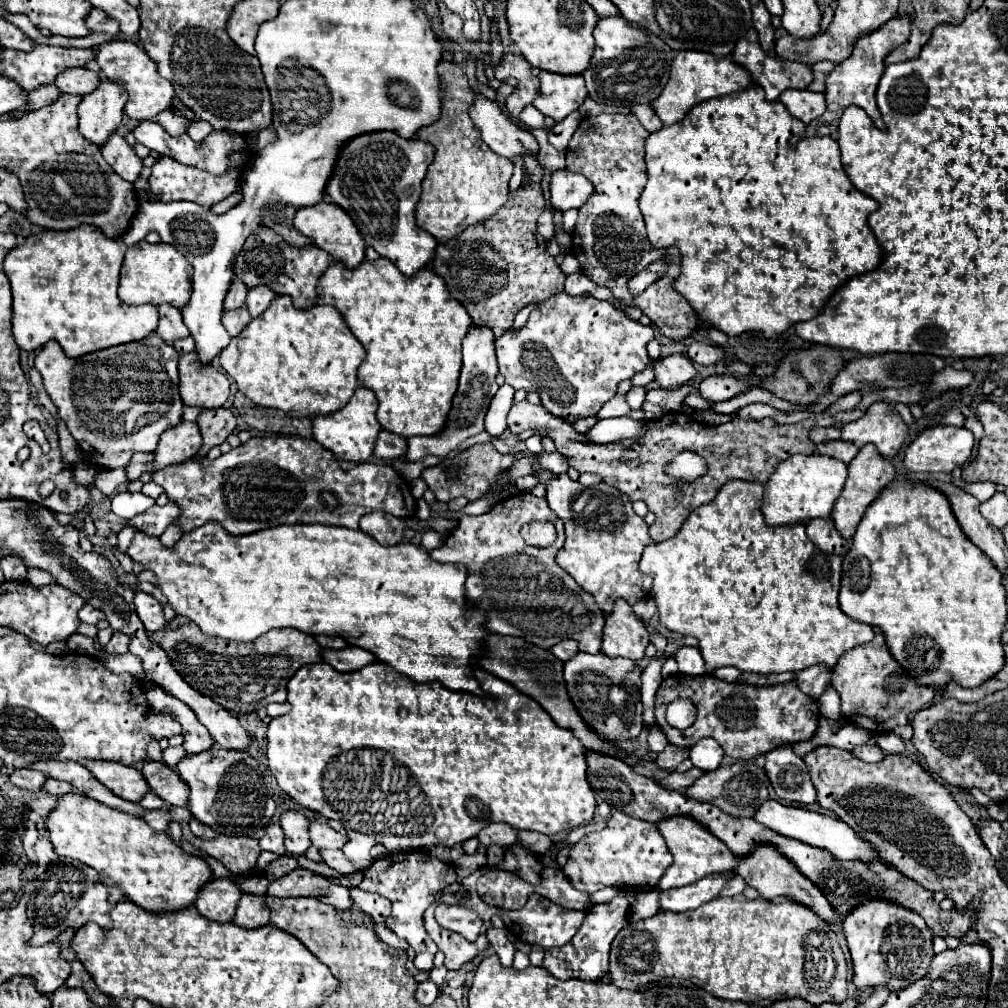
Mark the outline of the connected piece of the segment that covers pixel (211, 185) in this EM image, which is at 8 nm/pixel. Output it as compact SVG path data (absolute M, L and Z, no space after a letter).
M238 151L230 153L228 171L222 175L212 175L210 171L198 167L188 167L172 157L158 157L156 163L152 165L152 175L148 179L148 185L160 201L196 201L204 207L212 207L214 203L228 197L240 185L240 175L242 175L242 153Z

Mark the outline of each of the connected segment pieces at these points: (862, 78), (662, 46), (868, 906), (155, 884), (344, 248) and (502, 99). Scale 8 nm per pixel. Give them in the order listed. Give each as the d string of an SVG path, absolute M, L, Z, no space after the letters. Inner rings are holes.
M894 17L890 19L888 23L884 23L884 27L878 27L876 31L872 31L870 35L864 35L856 41L854 45L854 51L848 59L844 59L844 63L836 65L834 71L828 75L826 79L826 103L828 103L828 109L824 111L824 115L816 121L812 121L808 127L806 127L806 135L836 135L836 129L838 129L838 121L844 113L846 107L850 105L858 105L862 107L870 119L874 121L874 125L878 129L884 129L884 121L882 121L882 115L878 111L878 105L876 105L876 87L878 87L878 81L886 69L886 63L884 63L884 57L900 43L904 43L910 35L910 19L900 19L900 17Z
M614 15L608 19L598 19L594 29L594 55L590 59L590 67L582 73L588 93L594 101L604 105L636 105L636 103L650 103L654 101L668 77L670 77L670 63L676 55L660 37L648 35L642 27L636 27L624 21L622 15ZM642 47L642 55L634 55L632 51Z
M868 899L856 905L844 919L844 935L854 963L854 985L858 989L886 985L894 991L908 987L926 975L932 951L932 931L926 921L906 907L886 899Z
M66 793L58 795L56 807L46 819L48 839L54 847L54 853L60 857L70 857L80 863L94 867L100 873L100 879L108 885L120 887L130 901L148 909L148 911L176 911L194 903L198 889L212 877L206 861L198 855L188 855L178 847L166 833L156 833L142 817L122 813L118 809L106 807L86 795Z
M320 201L320 203L316 203L316 205L296 209L294 227L296 227L302 235L308 235L310 239L314 239L314 245L316 245L316 247L328 251L328 253L334 255L338 261L346 263L346 267L356 267L356 265L360 265L362 259L364 259L366 243L364 243L360 231L356 231L356 225L352 223L350 215L348 215L346 211L342 211L342 207L336 207L334 203Z
M502 84L501 87L496 91L498 106L501 108L501 111L506 116L508 115L506 107L506 99L510 94L513 93L513 91L514 87L509 84Z

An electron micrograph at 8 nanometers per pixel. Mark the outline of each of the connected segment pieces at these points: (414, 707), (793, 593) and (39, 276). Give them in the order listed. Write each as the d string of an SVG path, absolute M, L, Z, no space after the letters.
M314 663L314 665L304 665L296 671L296 675L288 683L288 701L292 705L290 713L276 717L268 725L268 745L266 745L266 755L268 755L268 767L272 775L278 781L278 787L288 793L292 799L296 799L302 807L312 809L322 813L328 819L338 819L344 823L346 831L352 837L352 843L344 845L344 855L346 859L354 865L356 871L364 871L370 861L370 849L376 843L384 843L384 847L394 853L394 851L414 851L420 847L428 845L444 845L452 847L456 843L464 843L466 839L474 837L480 829L488 827L490 823L510 823L516 829L530 829L546 835L554 835L558 831L574 829L578 825L590 823L596 811L596 799L594 793L586 781L586 761L584 761L584 745L572 735L572 731L556 727L552 723L552 717L528 695L522 691L516 691L510 683L504 683L504 679L496 679L494 675L488 675L484 669L474 671L484 695L474 695L466 691L452 691L448 687L441 686L437 682L437 687L432 685L420 685L406 675L400 675L396 669L384 663L372 663L366 665L358 671L352 673L340 673L334 671L332 665L328 663Z
M732 481L726 483L718 493L716 499L712 499L712 503L706 503L702 507L698 507L696 511L692 511L692 515L684 521L682 529L668 541L662 543L652 543L644 549L644 555L640 559L640 571L652 577L652 599L656 601L658 607L658 615L660 615L660 623L670 629L676 631L680 635L692 635L698 639L700 643L700 653L706 661L706 671L712 673L718 667L726 667L732 665L740 671L750 671L750 673L784 673L784 671L802 671L810 665L816 663L824 663L828 667L834 667L838 657L844 651L850 651L862 643L872 641L874 631L872 627L868 627L866 623L858 623L854 619L850 619L848 615L844 615L844 611L838 607L838 589L840 589L840 575L842 575L842 559L836 555L828 555L828 553L818 553L814 543L808 539L806 535L806 527L804 525L792 525L792 527L768 527L764 523L762 517L762 497L764 497L764 485L760 483L748 483L748 481Z
M76 227L76 231L46 229L14 247L4 259L4 273L12 285L12 331L18 347L22 351L34 351L56 339L68 357L80 357L112 345L140 341L154 333L158 327L158 309L154 305L126 305L116 293L124 251L126 245L122 239L108 239L96 227Z

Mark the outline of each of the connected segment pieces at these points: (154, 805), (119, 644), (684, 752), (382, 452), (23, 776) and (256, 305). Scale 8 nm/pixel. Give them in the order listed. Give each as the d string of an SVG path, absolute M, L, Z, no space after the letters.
M154 791L146 793L146 797L142 797L140 805L142 805L144 809L162 809L162 807L166 807L164 799L160 799L160 797L158 797Z
M114 631L110 643L106 645L106 653L128 653L128 645L130 645L130 639L128 635L120 633L120 631Z
M668 743L666 749L658 755L656 765L658 765L660 769L676 769L684 759L688 759L688 749Z
M380 431L376 447L374 447L374 455L380 459L398 459L402 455L406 455L406 439L400 439L400 435L392 435L390 431Z
M16 769L16 771L10 775L10 781L12 781L16 787L20 787L22 791L38 793L38 791L42 791L42 787L44 787L46 775L40 773L40 771L34 771L34 769Z
M252 287L248 291L248 299L246 299L246 307L250 311L252 317L258 317L262 311L266 311L270 307L270 303L276 299L278 295L270 289L270 287Z

